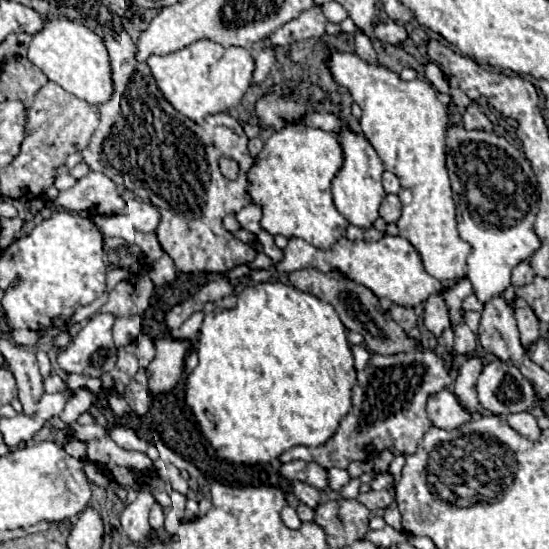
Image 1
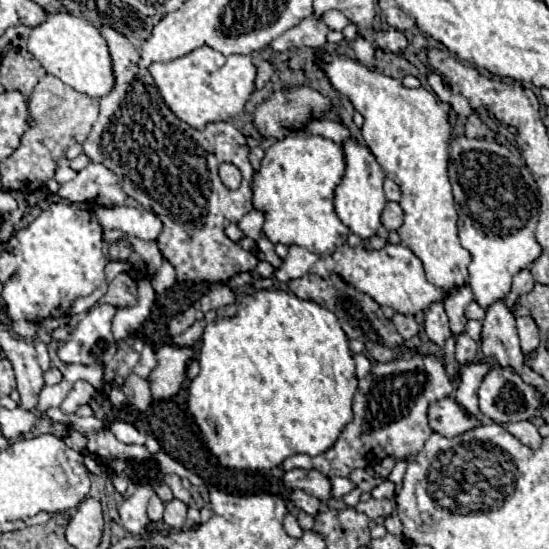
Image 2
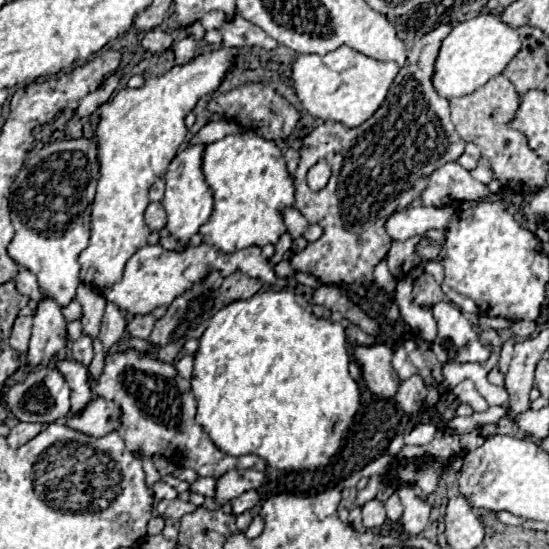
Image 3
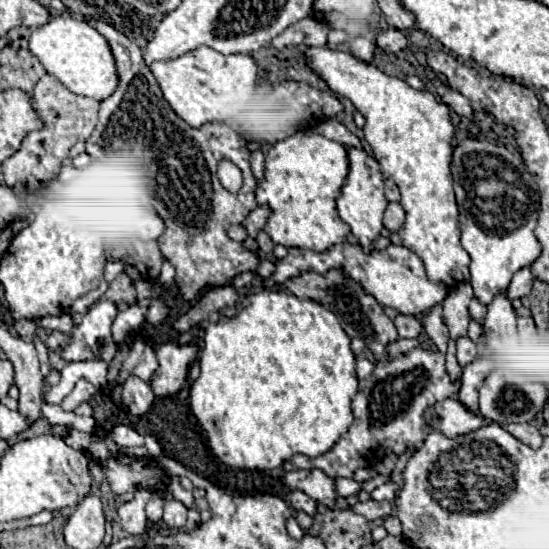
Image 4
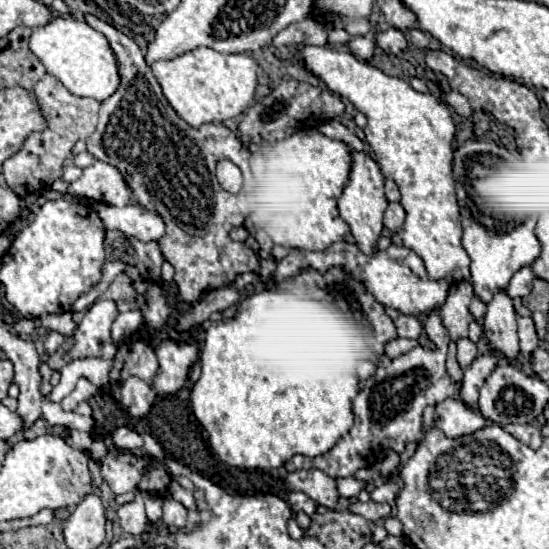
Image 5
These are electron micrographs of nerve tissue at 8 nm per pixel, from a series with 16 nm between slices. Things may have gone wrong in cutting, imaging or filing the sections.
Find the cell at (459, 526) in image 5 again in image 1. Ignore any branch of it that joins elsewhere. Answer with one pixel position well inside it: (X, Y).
(490, 499)

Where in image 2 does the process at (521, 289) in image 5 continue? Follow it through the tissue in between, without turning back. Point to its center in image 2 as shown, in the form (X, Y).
(524, 282)

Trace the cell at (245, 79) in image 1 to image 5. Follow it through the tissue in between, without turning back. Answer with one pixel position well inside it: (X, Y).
(203, 87)

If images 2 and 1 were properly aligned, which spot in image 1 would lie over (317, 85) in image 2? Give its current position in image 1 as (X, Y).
(316, 77)

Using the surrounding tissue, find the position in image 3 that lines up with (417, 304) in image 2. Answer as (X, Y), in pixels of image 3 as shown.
(131, 304)

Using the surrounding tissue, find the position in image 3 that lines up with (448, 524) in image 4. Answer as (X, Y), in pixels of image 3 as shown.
(100, 524)

